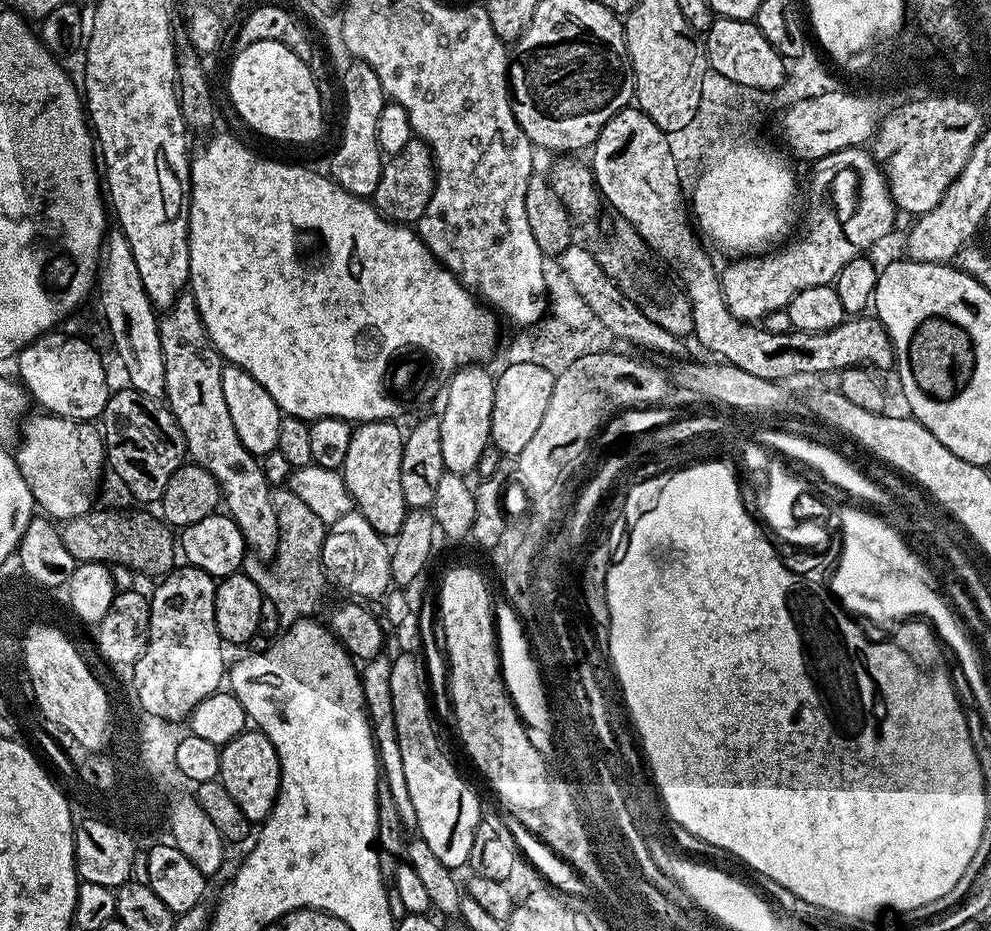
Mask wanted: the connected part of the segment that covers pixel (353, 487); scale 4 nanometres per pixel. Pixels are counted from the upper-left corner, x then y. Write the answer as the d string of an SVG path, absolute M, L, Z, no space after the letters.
M365 420L357 423L352 430L350 450L342 469L345 488L352 503L370 522L378 535L395 538L409 512L406 498L402 498L402 450L405 433L400 432L392 420Z

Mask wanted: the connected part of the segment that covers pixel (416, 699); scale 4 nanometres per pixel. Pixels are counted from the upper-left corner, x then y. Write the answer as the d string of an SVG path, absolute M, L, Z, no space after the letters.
M419 655L398 656L391 661L390 694L393 696L394 726L397 730L398 746L401 747L406 785L410 802L414 804L414 811L417 814L418 836L426 842L426 846L430 846L430 851L438 857L438 862L442 862L442 866L459 870L468 864L470 850L474 846L474 834L482 815L480 800L476 797L475 790L456 773L456 768L448 761L447 754L440 749L440 740L436 737L435 726L432 725L432 712L428 709L428 692L424 689L424 672L420 669Z

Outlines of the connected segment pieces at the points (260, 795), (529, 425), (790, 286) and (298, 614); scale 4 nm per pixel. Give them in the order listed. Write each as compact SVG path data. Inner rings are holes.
M245 730L237 734L220 751L220 774L218 780L229 791L230 797L238 804L238 809L251 822L262 822L270 814L276 796L280 792L280 763L278 754L259 730Z
M520 362L503 369L504 373L495 377L493 417L490 418L490 444L500 451L501 457L515 458L526 450L526 442L538 430L542 423L542 414L546 414L546 406L550 402L550 394L554 390L555 376L543 366L534 362Z
M864 146L843 148L811 161L808 217L804 220L804 233L797 240L789 239L763 254L729 259L732 261L719 269L720 289L735 320L760 322L771 312L783 313L794 294L810 290L810 286L832 284L838 270L850 258L878 243L895 226L898 209L888 188L885 169L876 165L866 149Z
M287 486L272 488L272 505L278 518L278 546L271 561L272 600L278 610L281 629L294 622L311 617L324 596L326 573L322 560L322 548L326 525Z

